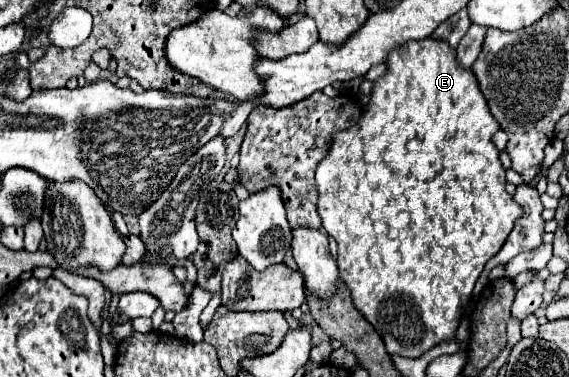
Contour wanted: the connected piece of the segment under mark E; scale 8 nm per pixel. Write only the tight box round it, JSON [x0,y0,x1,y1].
[315,39,523,357]

